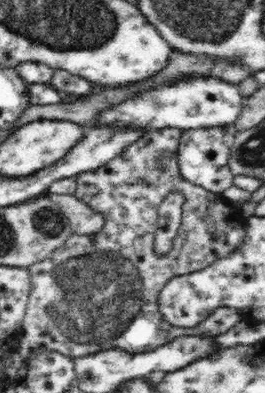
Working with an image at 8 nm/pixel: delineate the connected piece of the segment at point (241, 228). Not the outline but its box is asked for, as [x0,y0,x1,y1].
[17,128,246,358]

